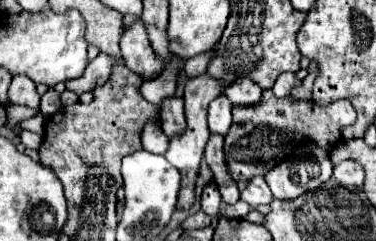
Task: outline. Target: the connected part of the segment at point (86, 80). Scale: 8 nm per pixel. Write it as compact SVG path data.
M99 53L85 69L85 73L77 79L71 79L71 81L65 81L65 87L77 95L81 93L87 93L87 91L93 91L93 87L97 85L103 85L109 75L113 73L113 69L119 65L121 61L115 61L113 57L105 55L105 53Z

